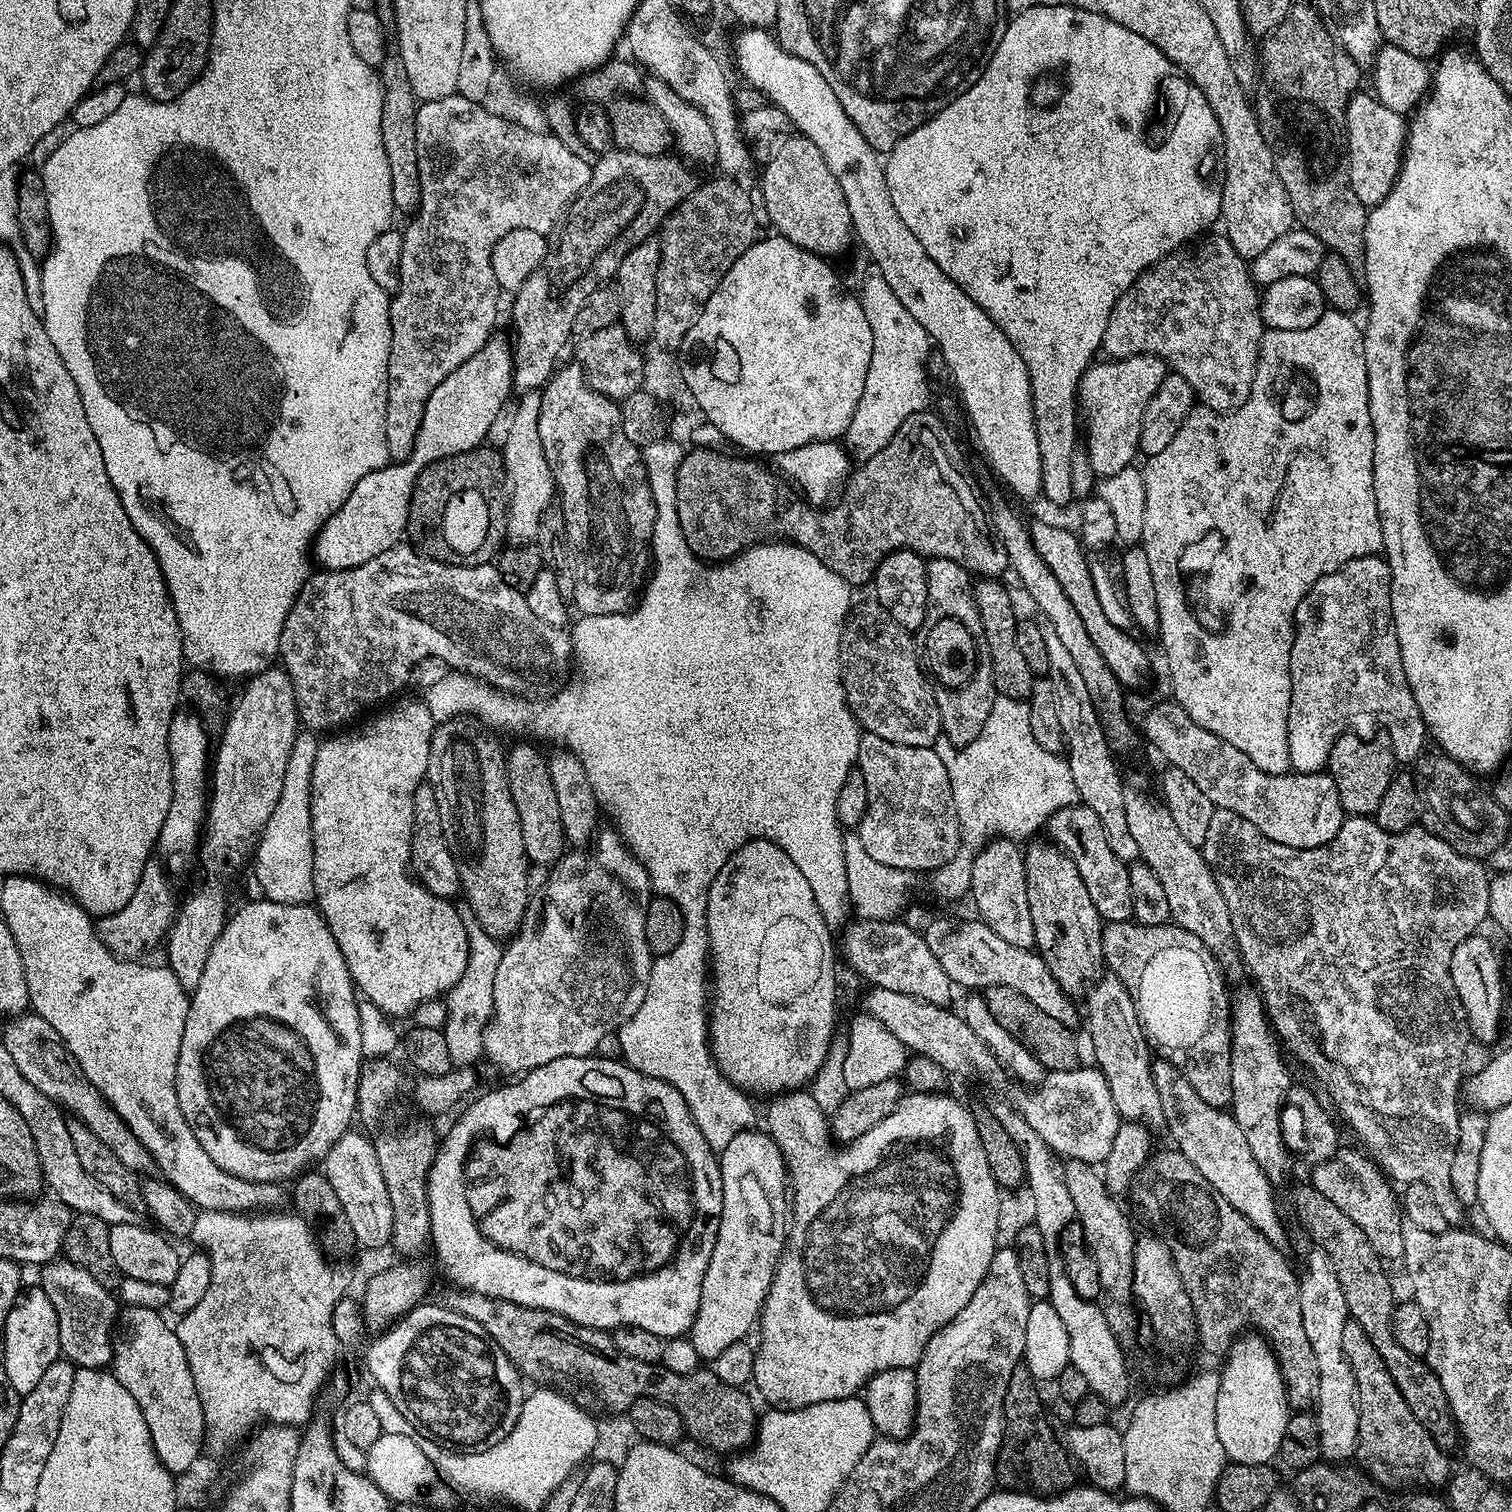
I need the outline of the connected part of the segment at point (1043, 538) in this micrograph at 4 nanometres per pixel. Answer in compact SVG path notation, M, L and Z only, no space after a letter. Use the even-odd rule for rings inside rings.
M1040 520L1030 526L1032 545L1038 550L1044 563L1054 574L1069 598L1074 610L1082 618L1090 640L1118 678L1121 687L1131 690L1142 685L1150 672L1150 658L1145 648L1128 633L1116 626L1109 618L1106 606L1098 598L1090 576L1087 553L1075 531L1068 531L1060 526L1052 526Z

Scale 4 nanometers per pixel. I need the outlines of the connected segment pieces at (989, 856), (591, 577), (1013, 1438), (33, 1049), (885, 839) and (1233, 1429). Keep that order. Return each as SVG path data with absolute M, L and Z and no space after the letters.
M992 838L988 842L972 864L970 900L976 903L975 915L990 926L998 938L1010 942L1010 946L1035 949L1034 918L1030 918L1030 898L1026 898L1026 870L1021 845L1003 838Z
M569 362L565 368L562 366L557 367L555 372L551 376L551 380L544 385L540 392L540 414L538 416L538 434L542 434L542 450L546 450L546 462L552 467L552 479L556 481L556 492L558 493L558 510L563 514L564 521L566 522L566 534L568 535L568 544L572 548L572 554L576 557L576 595L574 597L574 608L576 604L577 613L586 616L613 616L619 612L627 613L629 609L637 603L638 597L646 583L646 577L650 572L650 553L652 551L652 535L654 534L654 518L656 517L656 511L654 510L654 498L652 497L652 491L650 490L650 482L648 481L648 475L644 469L644 458L641 449L634 446L634 442L630 442L630 438L626 438L626 430L622 430L622 414L620 413L620 406L617 401L606 398L602 394L595 392L592 387L584 380L584 372L581 370L580 365L575 362Z
M1023 1362L1017 1364L1004 1395L1004 1435L1006 1443L996 1456L995 1483L1004 1490L1035 1490L1040 1494L1052 1494L1057 1490L1073 1487L1073 1461L1070 1453L1052 1429L1044 1413L1044 1400L1040 1397L1037 1381Z
M21 1014L11 1017L4 1028L2 1043L10 1050L10 1058L18 1065L22 1078L30 1082L37 1090L42 1090L46 1098L50 1098L61 1109L67 1110L77 1120L81 1120L87 1128L94 1130L110 1150L134 1174L153 1171L152 1155L138 1142L138 1138L126 1126L126 1122L112 1109L111 1104L101 1096L99 1090L84 1077L82 1070L76 1065L76 1059L68 1052L68 1048L58 1038L58 1030L46 1022L46 1018L35 1014Z
M873 732L863 733L859 740L856 768L863 775L867 794L866 812L856 833L867 854L881 864L911 872L931 872L948 865L958 852L962 829L957 818L956 804L953 802L949 774L944 759L938 755L935 747L900 746L886 738L879 738Z
M1241 1335L1226 1353L1228 1365L1220 1372L1216 1429L1222 1450L1234 1464L1272 1464L1288 1429L1290 1405L1284 1375L1269 1343L1259 1335Z

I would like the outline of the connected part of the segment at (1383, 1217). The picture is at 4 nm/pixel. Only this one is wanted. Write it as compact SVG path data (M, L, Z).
M1339 1147L1328 1160L1319 1161L1312 1172L1310 1183L1320 1194L1333 1202L1366 1235L1376 1256L1385 1261L1399 1261L1404 1255L1402 1242L1403 1215L1392 1192L1393 1185L1378 1164L1350 1149Z

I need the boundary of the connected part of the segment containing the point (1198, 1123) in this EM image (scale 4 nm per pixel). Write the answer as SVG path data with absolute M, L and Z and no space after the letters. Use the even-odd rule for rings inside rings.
M1153 1059L1152 1077L1160 1099L1160 1116L1168 1123L1168 1132L1176 1143L1173 1145L1198 1166L1198 1174L1210 1182L1212 1189L1243 1214L1271 1244L1283 1245L1284 1224L1272 1197L1273 1181L1260 1169L1258 1162L1254 1162L1246 1134L1242 1134L1242 1126L1238 1126L1231 1111L1203 1101L1187 1078L1181 1076L1168 1060Z

